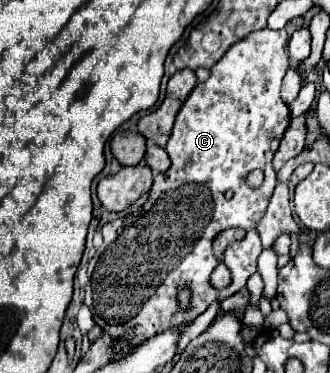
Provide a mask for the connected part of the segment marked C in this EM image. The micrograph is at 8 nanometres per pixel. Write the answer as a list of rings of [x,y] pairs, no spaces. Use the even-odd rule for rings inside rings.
[[[261,29],[249,33],[243,41],[235,43],[213,65],[209,79],[205,83],[197,83],[191,95],[185,99],[183,107],[179,109],[173,133],[165,147],[171,157],[171,167],[165,173],[153,177],[153,187],[149,191],[149,199],[145,201],[143,209],[103,225],[101,229],[103,247],[97,251],[99,257],[87,283],[89,295],[85,295],[85,303],[89,305],[95,323],[101,325],[105,333],[121,341],[121,353],[139,345],[139,341],[143,341],[145,337],[161,333],[167,327],[179,327],[195,321],[197,315],[201,315],[211,301],[215,299],[223,301],[225,297],[231,297],[241,287],[245,287],[247,279],[257,271],[257,257],[263,251],[257,233],[257,223],[267,211],[269,199],[277,185],[273,155],[291,121],[289,107],[279,97],[281,81],[289,69],[285,43],[287,43],[285,29],[279,31]],[[251,169],[261,169],[265,173],[265,181],[259,189],[251,189],[245,183],[245,175]],[[227,189],[233,191],[231,201],[225,199]],[[229,227],[243,227],[247,235],[245,239],[233,243],[225,251],[223,263],[231,271],[231,285],[225,289],[217,289],[211,285],[211,273],[217,267],[211,243],[219,231]],[[181,289],[189,289],[191,293],[187,309],[179,307],[177,293]]]

